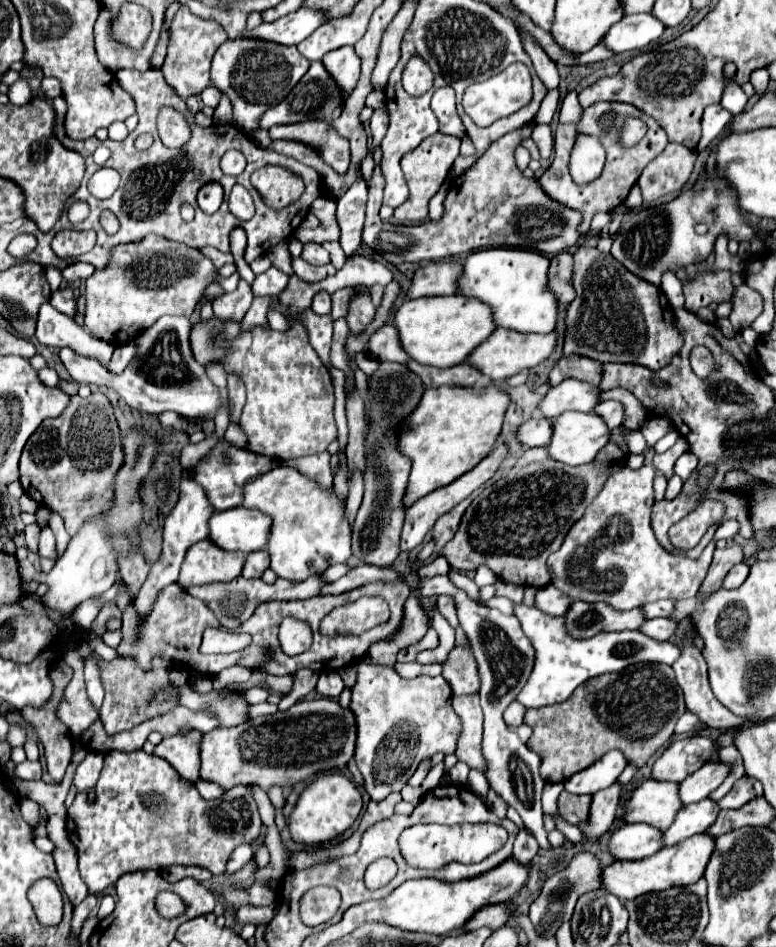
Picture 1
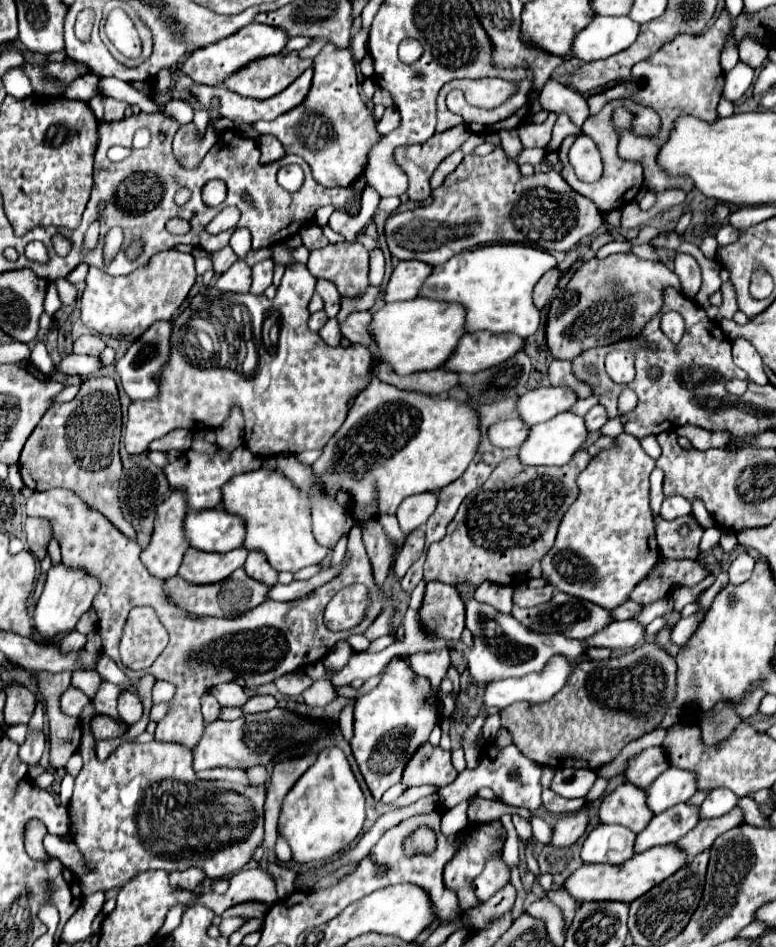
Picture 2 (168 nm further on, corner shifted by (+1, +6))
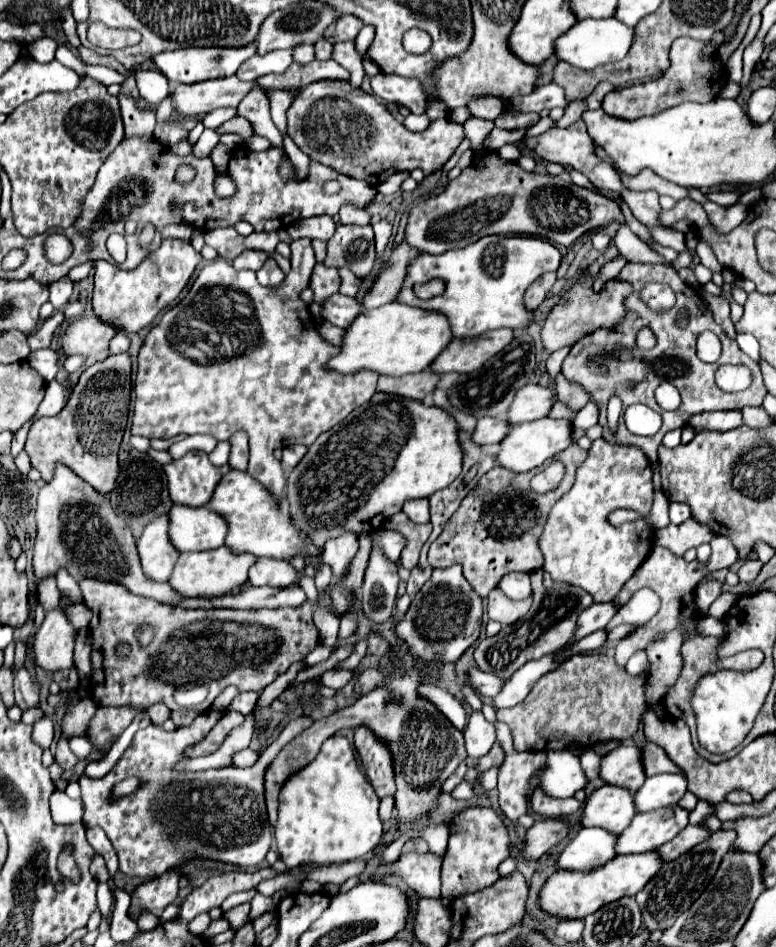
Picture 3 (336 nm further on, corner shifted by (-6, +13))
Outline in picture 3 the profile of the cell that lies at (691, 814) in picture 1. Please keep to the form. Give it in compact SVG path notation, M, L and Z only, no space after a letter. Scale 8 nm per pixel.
M679 804L659 808L659 810L653 810L653 812L643 812L643 814L635 816L631 826L621 832L615 850L617 850L617 854L637 854L637 852L657 850L659 846L663 846L665 842L675 838L687 824L689 824L689 812L685 808L681 808Z

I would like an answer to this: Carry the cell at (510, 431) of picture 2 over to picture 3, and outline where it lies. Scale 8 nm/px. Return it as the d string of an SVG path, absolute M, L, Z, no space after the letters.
M481 418L477 422L473 440L477 444L499 444L499 440L503 440L503 436L507 436L509 432L509 424L507 420L499 420L499 418Z

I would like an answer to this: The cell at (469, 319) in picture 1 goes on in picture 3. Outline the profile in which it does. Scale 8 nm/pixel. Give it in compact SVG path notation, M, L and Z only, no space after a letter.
M391 302L375 310L365 310L355 318L355 322L345 330L341 352L329 360L329 368L341 374L353 374L363 368L389 376L421 372L433 364L433 360L451 340L453 338L447 316Z

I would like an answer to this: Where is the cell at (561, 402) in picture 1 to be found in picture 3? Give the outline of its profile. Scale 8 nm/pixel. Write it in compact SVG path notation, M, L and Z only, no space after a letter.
M527 384L521 390L517 390L515 400L509 408L509 424L521 424L521 422L531 422L537 418L545 418L553 404L557 402L557 396L553 394L551 386L541 386L541 384Z

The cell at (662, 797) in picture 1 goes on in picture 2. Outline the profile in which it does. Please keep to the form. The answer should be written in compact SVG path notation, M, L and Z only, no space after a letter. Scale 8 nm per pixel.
M630 783L618 785L614 791L606 793L598 807L600 823L616 823L628 827L632 833L640 833L654 815L644 805L644 791L632 787Z

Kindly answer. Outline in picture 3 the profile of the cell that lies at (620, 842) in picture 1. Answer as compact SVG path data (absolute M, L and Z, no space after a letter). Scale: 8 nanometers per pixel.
M583 828L561 852L559 866L563 870L593 870L599 864L607 864L617 856L615 852L617 836L603 828Z

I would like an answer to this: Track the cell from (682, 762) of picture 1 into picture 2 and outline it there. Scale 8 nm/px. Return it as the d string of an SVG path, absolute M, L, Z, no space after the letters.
M650 747L628 759L624 769L624 781L638 789L646 789L666 769L668 759L664 759L664 751L660 751L660 747Z

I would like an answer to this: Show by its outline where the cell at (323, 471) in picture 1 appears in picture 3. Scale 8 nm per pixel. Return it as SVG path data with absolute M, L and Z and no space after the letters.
M343 532L343 536L337 536L335 540L327 540L323 548L321 560L333 568L333 576L341 578L353 556L357 554L357 534L355 532Z

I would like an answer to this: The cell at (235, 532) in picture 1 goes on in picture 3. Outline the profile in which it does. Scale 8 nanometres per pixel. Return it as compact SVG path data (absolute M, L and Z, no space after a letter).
M175 504L169 512L169 538L181 552L213 550L225 544L227 520L207 506L191 508Z

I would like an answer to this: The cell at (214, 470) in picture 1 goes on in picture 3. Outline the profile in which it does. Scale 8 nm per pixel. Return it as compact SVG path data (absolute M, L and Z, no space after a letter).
M191 450L183 458L163 466L169 480L169 494L175 504L205 506L219 480L231 470L231 466L215 468L203 450Z

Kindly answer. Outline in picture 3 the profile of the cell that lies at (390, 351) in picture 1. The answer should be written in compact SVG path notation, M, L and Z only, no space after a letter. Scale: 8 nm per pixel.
M335 294L323 304L323 318L339 328L347 328L347 324L351 324L351 320L355 320L361 312L361 302L343 294Z

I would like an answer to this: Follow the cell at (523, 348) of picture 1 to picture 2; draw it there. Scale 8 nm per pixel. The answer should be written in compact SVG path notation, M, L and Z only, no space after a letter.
M478 331L476 335L464 335L454 353L444 363L444 369L456 373L478 373L510 359L524 347L516 335L492 335L490 331Z

